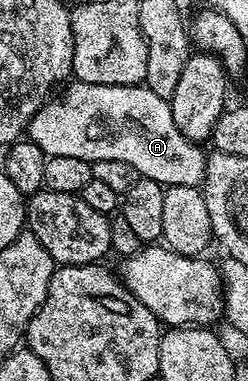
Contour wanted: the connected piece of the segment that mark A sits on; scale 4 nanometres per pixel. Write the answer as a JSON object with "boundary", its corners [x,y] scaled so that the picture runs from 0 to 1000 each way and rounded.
{"boundary":[[[298,207],[278,226],[250,252],[218,249],[137,299],[109,339],[113,365],[133,367],[185,412],[335,415],[363,425],[460,417],[536,438],[556,465],[621,472],[653,488],[790,493],[823,486],[835,399],[810,391],[823,386],[806,375],[722,352],[722,331],[706,331],[706,310],[690,310],[677,262],[641,257],[641,247],[569,220],[371,220]]]}

